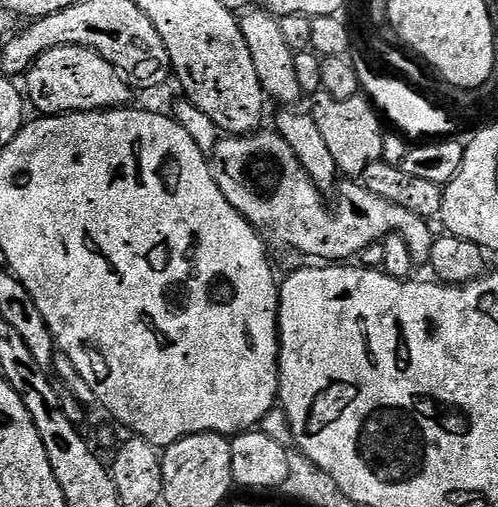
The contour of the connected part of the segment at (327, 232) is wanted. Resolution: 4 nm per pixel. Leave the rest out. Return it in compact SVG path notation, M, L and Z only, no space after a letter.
M266 129L223 137L212 151L212 169L220 192L253 226L271 230L286 245L326 264L345 263L390 234L402 234L415 263L429 259L436 234L430 231L431 223L427 219L372 192L358 180L346 180L337 187L338 207L329 210L322 199L323 191L310 179L288 140L277 129Z

